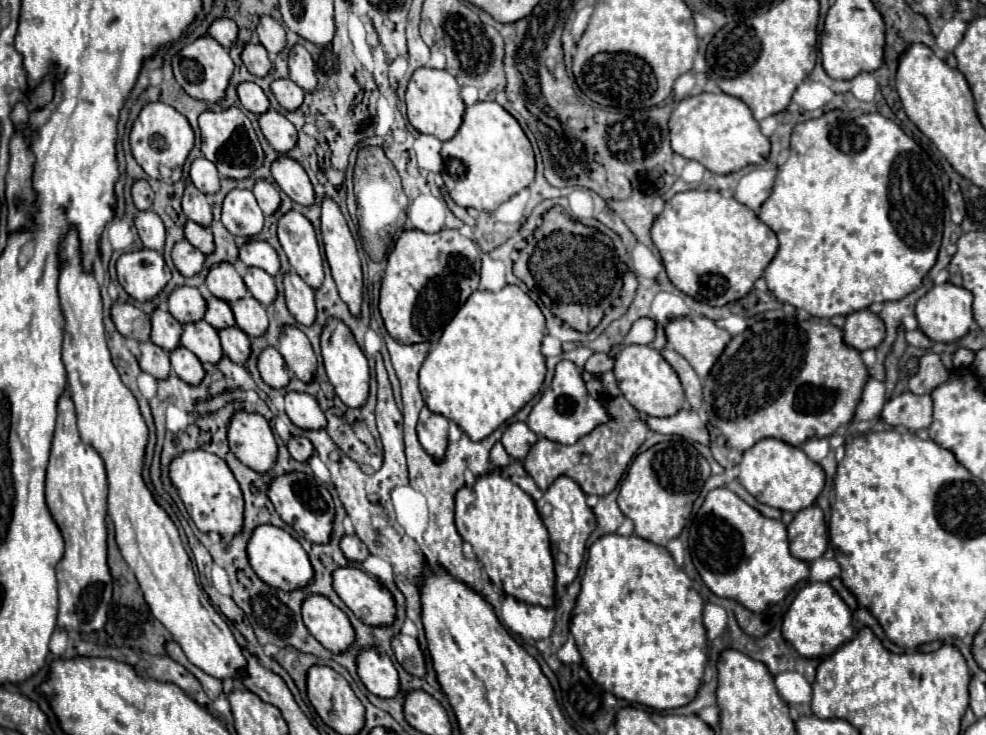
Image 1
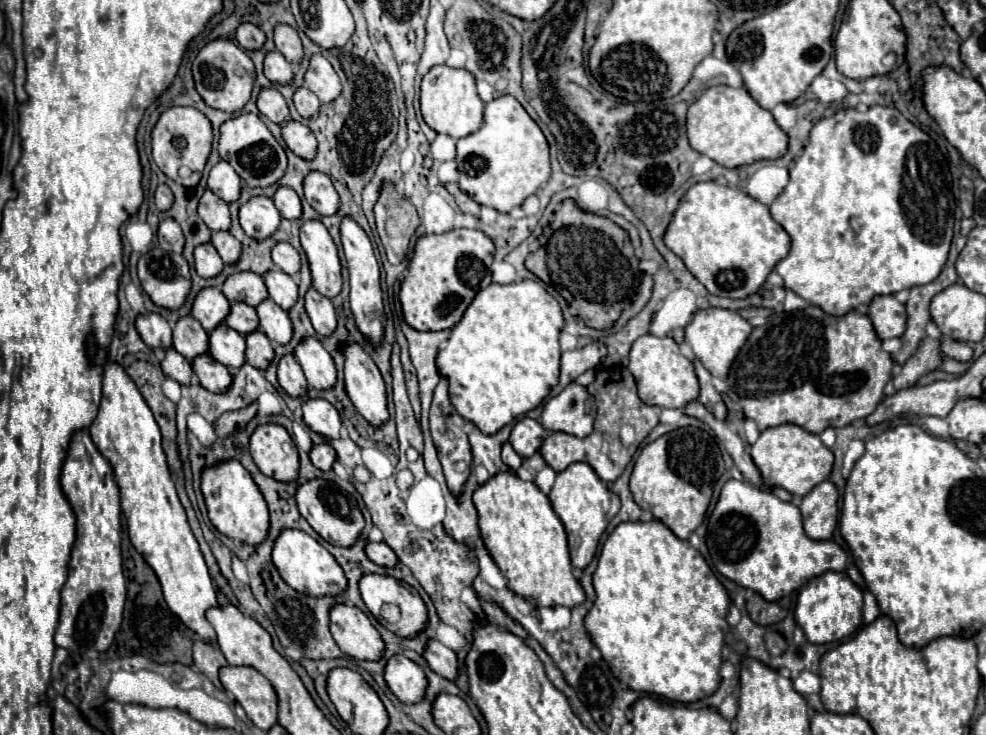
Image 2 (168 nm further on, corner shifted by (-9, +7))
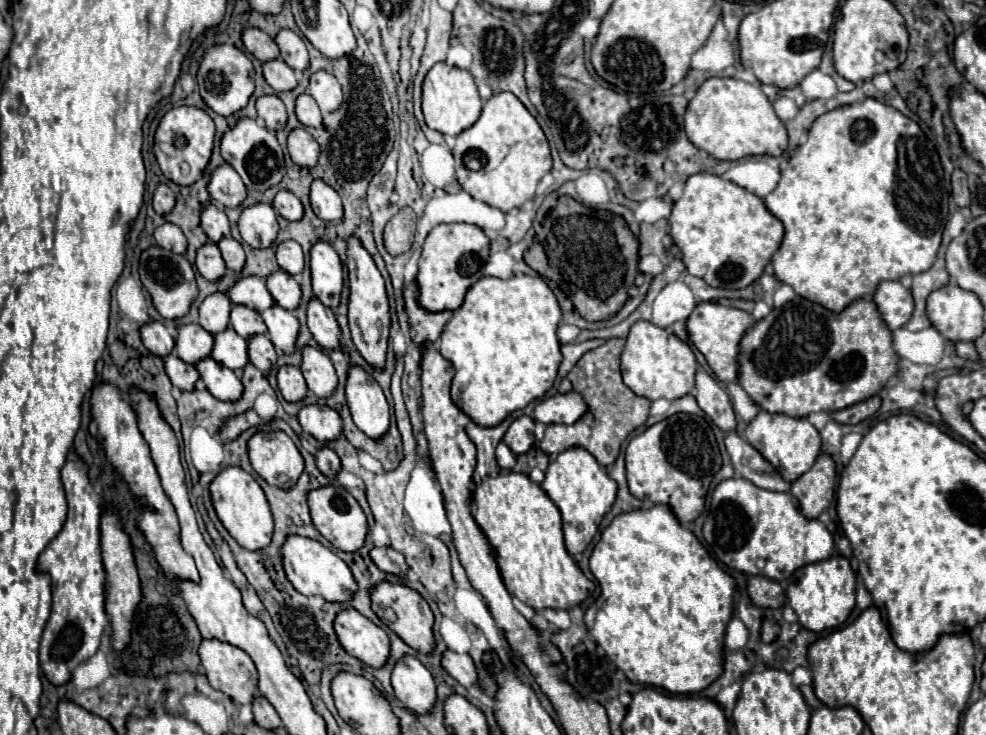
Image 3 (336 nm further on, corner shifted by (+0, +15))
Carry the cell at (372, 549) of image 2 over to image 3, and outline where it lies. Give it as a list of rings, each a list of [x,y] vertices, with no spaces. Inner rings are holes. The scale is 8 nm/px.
[[[374,548],[370,552],[370,558],[374,560],[374,564],[388,572],[388,574],[394,574],[394,576],[400,576],[400,578],[406,578],[406,572],[408,572],[408,564],[404,560],[404,556],[400,552],[396,552],[394,548]]]

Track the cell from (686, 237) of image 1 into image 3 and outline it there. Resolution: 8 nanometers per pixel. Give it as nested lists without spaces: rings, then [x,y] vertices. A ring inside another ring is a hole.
[[[700,172],[688,178],[682,198],[674,202],[668,222],[670,238],[680,248],[682,262],[686,264],[688,272],[716,288],[746,288],[754,280],[758,280],[766,264],[772,260],[774,252],[780,248],[784,236],[782,222],[768,212],[768,208],[756,194],[708,172]]]

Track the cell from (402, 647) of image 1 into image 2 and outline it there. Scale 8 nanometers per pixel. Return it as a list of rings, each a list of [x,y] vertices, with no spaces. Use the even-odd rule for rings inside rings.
[[[429,638],[427,646],[423,650],[423,658],[431,666],[433,672],[447,680],[455,680],[457,676],[457,656],[451,648],[443,646],[437,638]]]

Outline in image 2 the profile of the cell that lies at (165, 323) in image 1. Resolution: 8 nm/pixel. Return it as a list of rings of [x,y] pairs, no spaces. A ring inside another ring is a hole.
[[[193,316],[179,318],[173,328],[173,348],[189,360],[191,356],[199,356],[199,352],[207,352],[205,328]]]

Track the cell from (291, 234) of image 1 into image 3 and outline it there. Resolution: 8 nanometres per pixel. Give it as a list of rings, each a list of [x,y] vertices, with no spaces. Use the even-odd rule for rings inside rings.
[[[316,244],[310,258],[314,296],[328,308],[338,308],[344,288],[342,262],[330,244]]]

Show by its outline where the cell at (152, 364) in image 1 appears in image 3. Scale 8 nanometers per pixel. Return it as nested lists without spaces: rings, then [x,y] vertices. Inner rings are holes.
[[[176,354],[166,356],[164,366],[166,366],[166,372],[168,372],[168,376],[176,388],[180,388],[180,390],[194,390],[196,388],[196,382],[200,380],[196,366],[178,360]]]

